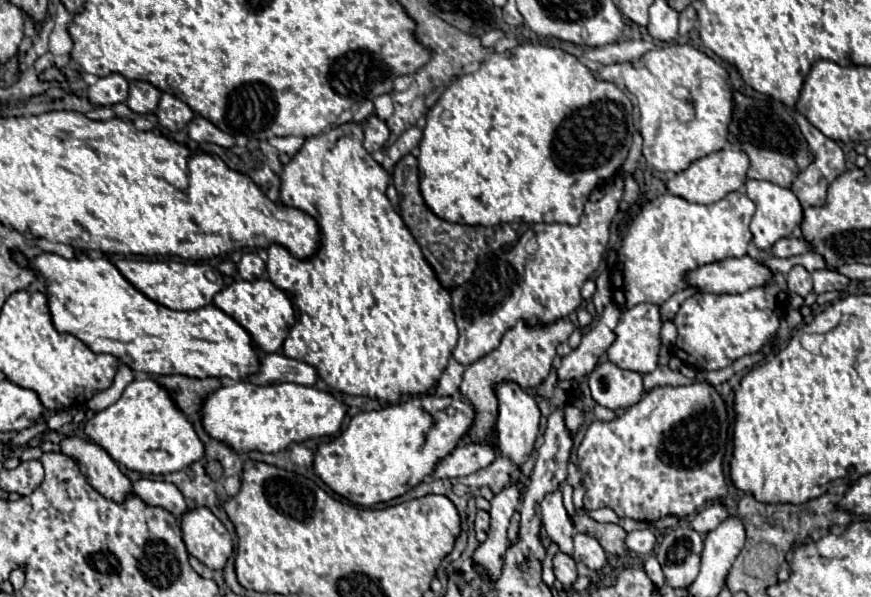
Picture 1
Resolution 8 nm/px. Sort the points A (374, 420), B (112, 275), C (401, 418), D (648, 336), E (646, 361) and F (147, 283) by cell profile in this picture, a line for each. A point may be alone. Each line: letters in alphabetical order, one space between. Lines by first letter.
A C
B
D E
F

